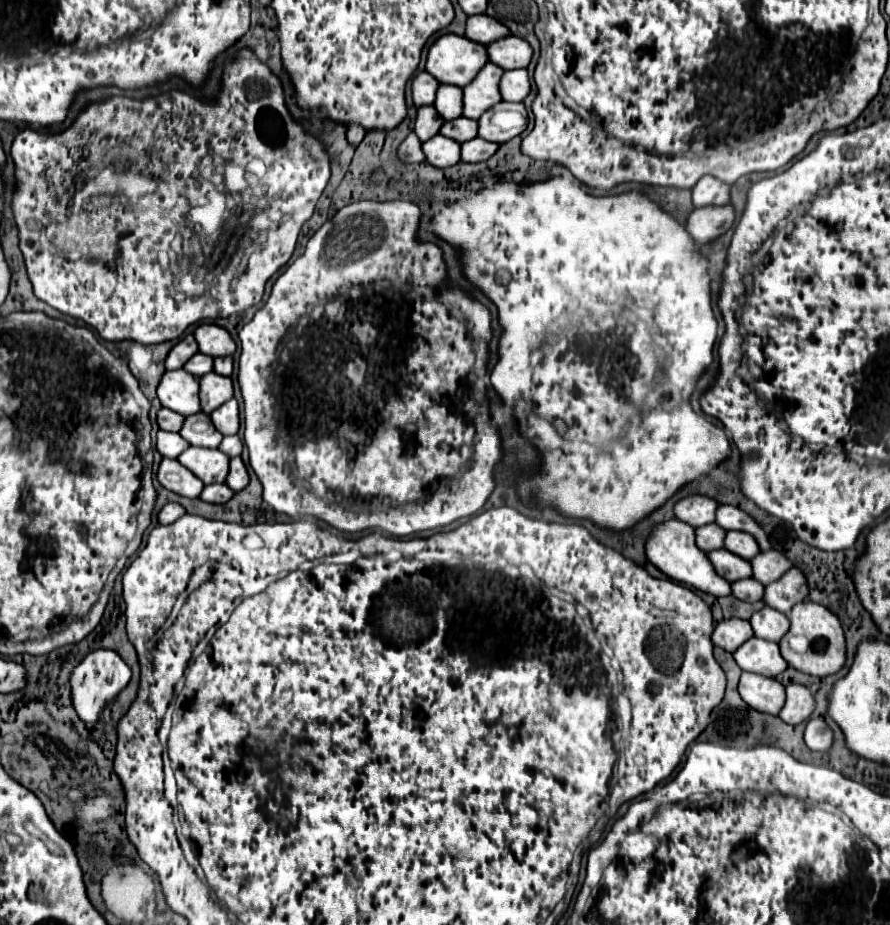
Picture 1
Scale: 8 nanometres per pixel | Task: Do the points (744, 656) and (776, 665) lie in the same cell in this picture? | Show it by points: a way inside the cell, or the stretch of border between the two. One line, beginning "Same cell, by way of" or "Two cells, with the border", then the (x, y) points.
Same cell, by way of (760, 655)

